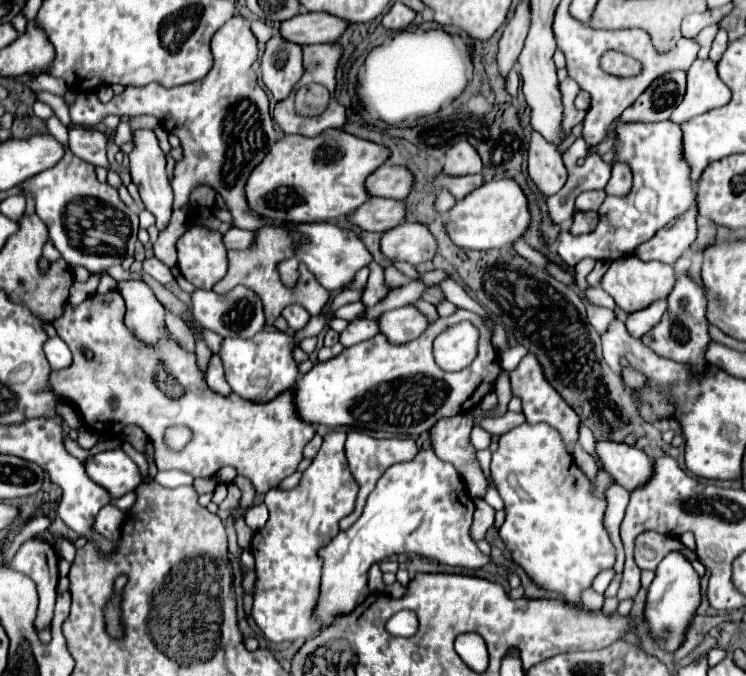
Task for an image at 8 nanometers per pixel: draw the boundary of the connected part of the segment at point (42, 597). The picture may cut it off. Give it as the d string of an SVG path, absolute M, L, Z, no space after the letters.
M27 540L21 544L17 554L13 556L11 566L23 574L27 574L39 590L39 612L37 612L37 630L43 630L53 618L53 606L57 598L59 570L57 570L57 554L53 546L41 540Z

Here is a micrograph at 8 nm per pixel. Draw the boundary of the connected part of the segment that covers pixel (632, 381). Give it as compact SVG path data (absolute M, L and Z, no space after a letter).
M623 364L623 366L625 366L623 376L625 376L627 384L629 384L631 388L641 388L641 386L645 384L645 376L639 376L639 372L635 372L635 370L633 370L633 368L629 368L627 364Z

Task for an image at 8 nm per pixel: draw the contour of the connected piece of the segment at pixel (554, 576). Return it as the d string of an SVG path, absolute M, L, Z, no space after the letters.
M521 424L499 438L499 448L493 452L491 478L505 502L505 524L499 528L499 536L511 552L517 566L525 570L531 582L547 592L555 592L559 600L573 608L579 608L581 594L587 590L601 570L615 564L615 546L603 526L603 514L607 508L605 490L615 482L607 472L597 470L595 480L587 478L567 452L559 432L549 424Z

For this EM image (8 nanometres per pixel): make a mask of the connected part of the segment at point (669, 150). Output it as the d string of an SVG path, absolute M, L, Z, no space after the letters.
M671 120L653 124L617 124L617 162L629 164L633 172L633 188L623 198L605 198L601 206L601 222L593 232L583 236L571 236L571 232L565 230L559 232L557 254L567 266L575 268L583 258L615 260L631 256L641 242L653 238L659 228L695 204L689 166L683 160L681 136L681 126Z

